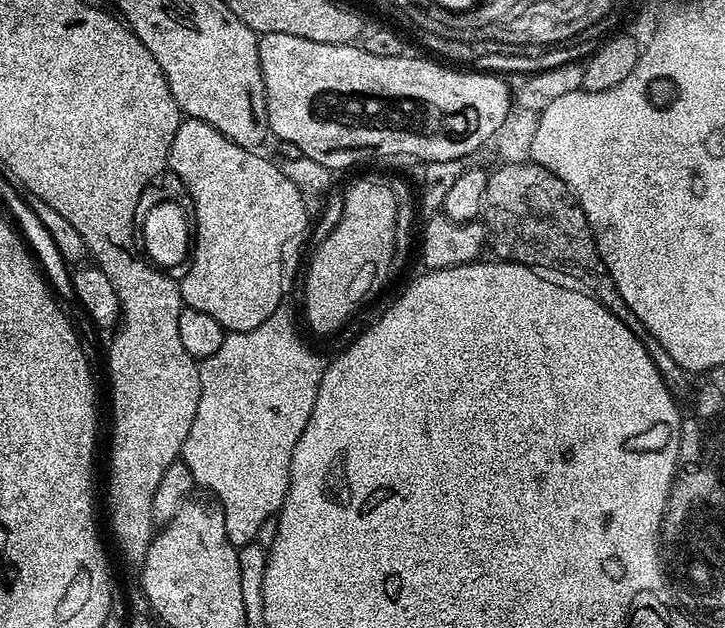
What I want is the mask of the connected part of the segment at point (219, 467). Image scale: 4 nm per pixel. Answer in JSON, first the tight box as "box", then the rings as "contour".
{"box":[182,306,326,550],"contour":[[[282,306],[262,322],[254,330],[245,332],[230,332],[225,335],[222,346],[218,346],[215,354],[210,354],[210,358],[199,361],[200,365],[200,397],[198,398],[198,414],[194,414],[194,426],[190,426],[190,434],[184,443],[182,453],[182,463],[188,467],[193,481],[204,488],[209,488],[211,495],[222,506],[224,517],[226,518],[226,534],[231,544],[239,550],[247,544],[253,543],[257,539],[256,535],[264,528],[264,523],[271,521],[279,513],[280,507],[284,505],[284,499],[290,486],[290,462],[294,454],[294,446],[298,438],[302,438],[302,430],[306,430],[306,422],[310,422],[310,414],[314,410],[314,398],[318,398],[318,386],[322,382],[322,374],[326,367],[325,361],[320,361],[320,356],[316,352],[311,352],[304,345],[304,340],[300,337],[300,332],[296,329],[296,316]]]}

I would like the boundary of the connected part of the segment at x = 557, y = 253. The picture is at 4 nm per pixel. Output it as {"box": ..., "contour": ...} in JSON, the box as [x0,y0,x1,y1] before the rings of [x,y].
{"box":[482,163,689,398],"contour":[[[501,163],[499,167],[500,169],[496,173],[493,171],[489,175],[486,182],[482,213],[482,223],[486,229],[487,239],[490,241],[490,248],[496,251],[493,253],[499,259],[510,260],[514,264],[527,264],[528,267],[537,270],[561,268],[566,275],[577,276],[581,280],[579,283],[593,298],[602,302],[602,306],[606,306],[606,310],[610,310],[610,314],[614,314],[619,320],[626,322],[626,326],[630,326],[630,330],[640,339],[642,346],[646,346],[654,366],[658,366],[658,374],[663,378],[664,385],[672,391],[673,396],[683,398],[688,392],[689,373],[685,372],[682,366],[678,366],[678,362],[674,362],[674,358],[670,358],[670,354],[666,354],[666,346],[662,346],[662,342],[658,342],[658,338],[654,338],[654,334],[650,334],[648,327],[642,322],[638,322],[634,310],[630,310],[630,306],[626,306],[626,301],[622,299],[618,286],[614,286],[614,278],[610,274],[610,270],[606,270],[606,266],[602,262],[600,252],[596,248],[596,240],[592,237],[592,227],[588,225],[588,219],[580,203],[576,201],[576,195],[553,172],[546,171],[540,164]]]}

